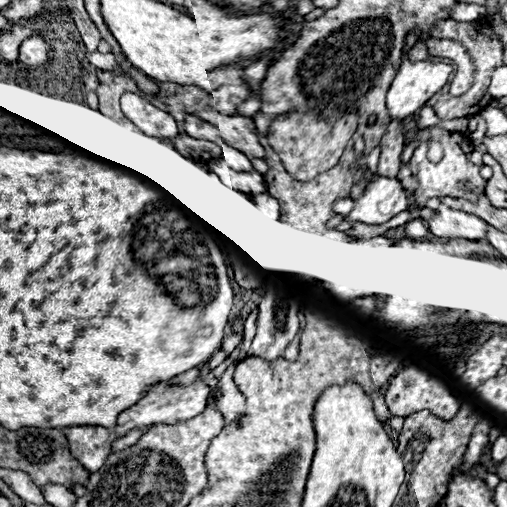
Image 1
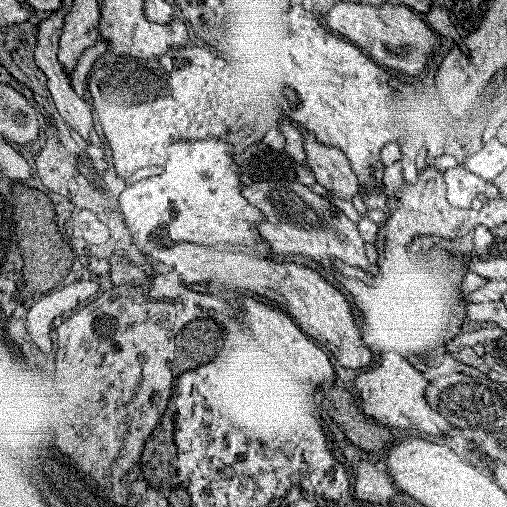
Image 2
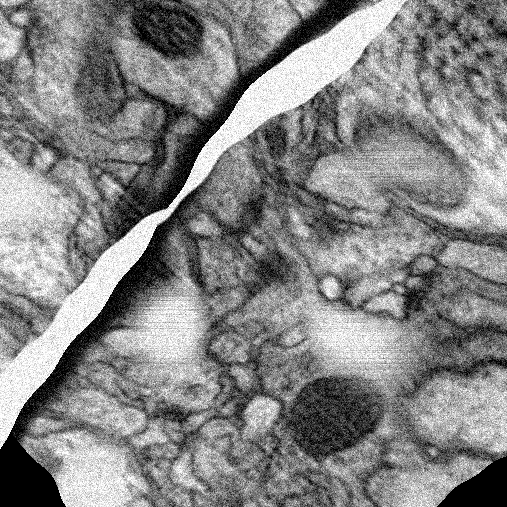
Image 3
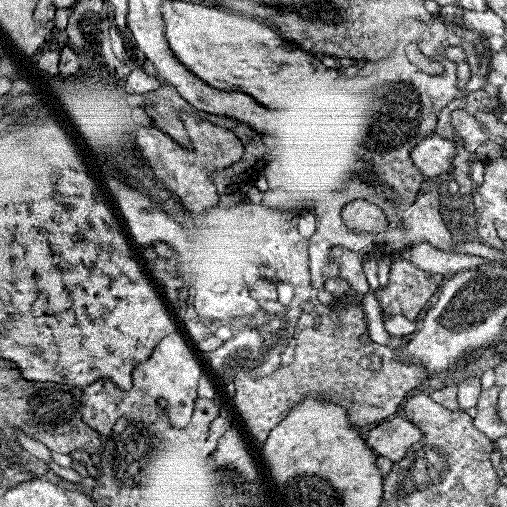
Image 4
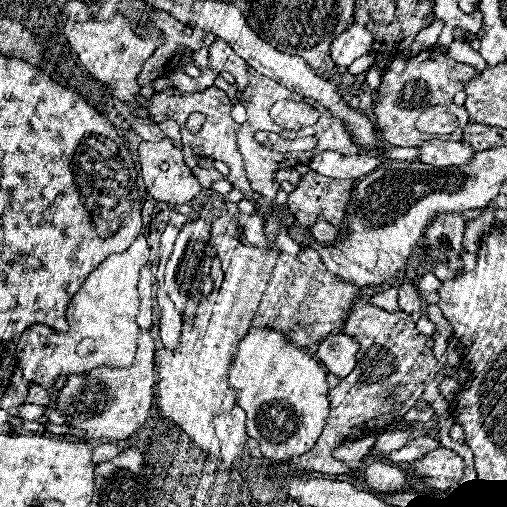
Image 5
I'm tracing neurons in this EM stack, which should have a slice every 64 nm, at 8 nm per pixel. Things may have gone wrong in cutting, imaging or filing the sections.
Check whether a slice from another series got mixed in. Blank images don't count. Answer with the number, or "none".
2

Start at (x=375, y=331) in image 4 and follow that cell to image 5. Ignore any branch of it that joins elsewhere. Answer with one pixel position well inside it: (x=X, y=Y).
(x=394, y=203)

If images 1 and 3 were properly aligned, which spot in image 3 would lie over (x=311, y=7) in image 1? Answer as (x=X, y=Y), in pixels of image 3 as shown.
(x=406, y=449)

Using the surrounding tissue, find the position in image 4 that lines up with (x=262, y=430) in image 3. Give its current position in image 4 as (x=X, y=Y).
(x=443, y=135)

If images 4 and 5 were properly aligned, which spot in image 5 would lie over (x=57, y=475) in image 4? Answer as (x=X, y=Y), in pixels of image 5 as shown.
(x=8, y=427)

